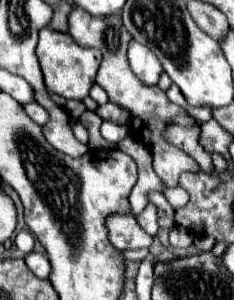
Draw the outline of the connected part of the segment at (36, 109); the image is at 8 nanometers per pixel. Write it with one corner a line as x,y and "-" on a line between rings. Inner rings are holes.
27,103
25,105
25,109
27,109
27,115
35,121
35,123
39,123
39,125
47,125
47,121
49,121
49,117
47,117
47,111
39,105
39,103

